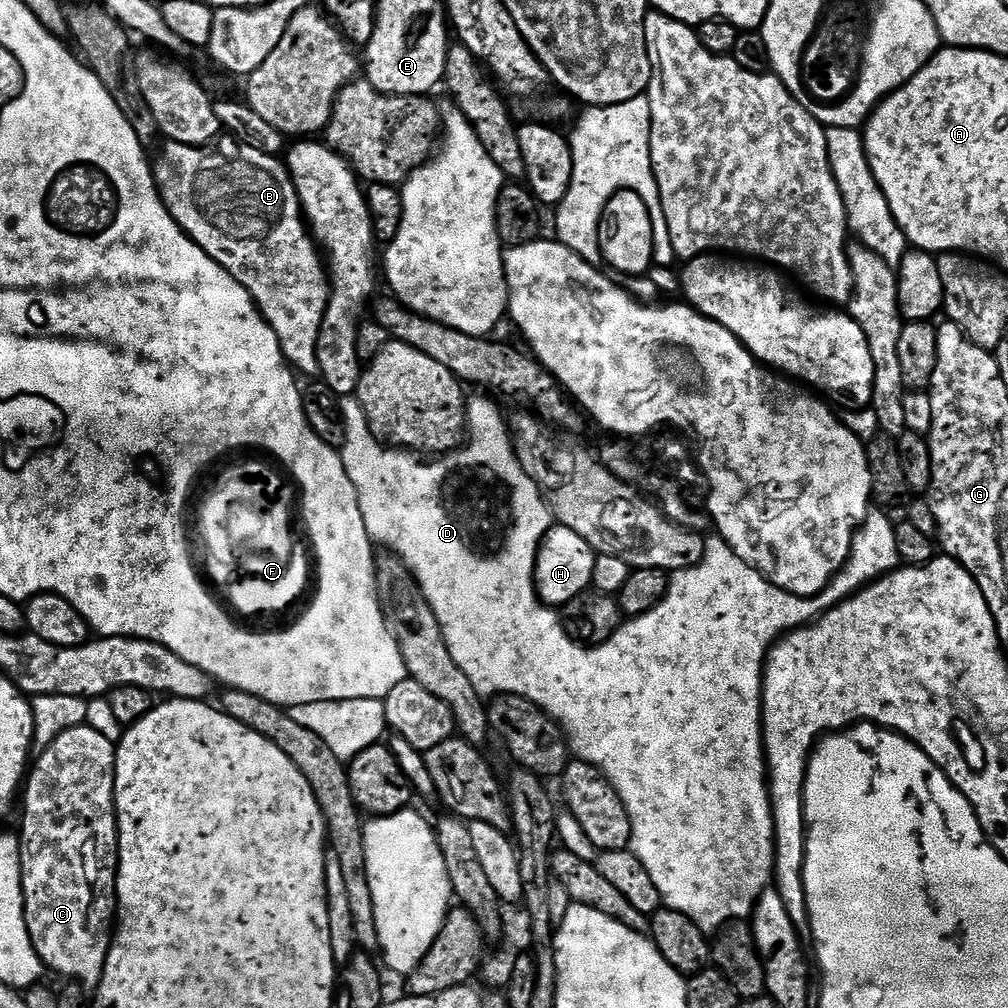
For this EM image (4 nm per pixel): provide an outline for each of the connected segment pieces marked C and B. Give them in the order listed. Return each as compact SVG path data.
M85 726L58 734L47 750L35 757L22 792L24 825L18 829L18 835L26 930L45 969L65 976L65 981L75 982L85 990L95 990L100 985L108 948L112 945L120 849L116 829L115 777L116 744L106 735Z
M227 134L199 148L171 142L165 145L154 156L152 173L166 210L199 248L206 250L206 254L214 258L218 266L222 266L252 295L252 301L264 315L264 320L272 327L274 334L278 334L280 349L289 365L301 377L319 377L318 334L328 309L330 281L322 253L310 235L285 161L262 154L262 150L254 150L254 146L241 144Z

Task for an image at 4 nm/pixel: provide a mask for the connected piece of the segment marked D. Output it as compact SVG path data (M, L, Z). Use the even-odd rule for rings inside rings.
M355 395L343 397L338 407L344 423L344 442L339 453L344 459L346 474L350 474L350 482L354 482L358 506L362 510L362 522L366 522L368 537L372 539L373 545L393 552L412 571L412 577L418 582L426 602L430 602L438 618L442 638L446 638L446 646L450 650L450 658L454 658L454 662L462 666L462 671L465 672L466 678L470 678L470 682L474 682L478 694L485 698L495 698L501 694L521 696L538 705L545 716L551 716L559 724L560 731L568 741L571 755L577 761L592 764L604 773L604 777L614 786L628 811L632 827L630 850L638 858L638 862L646 866L654 886L658 886L663 907L678 910L678 914L686 914L686 918L693 920L706 934L715 934L726 924L747 921L756 909L758 898L762 898L764 891L773 883L776 870L776 823L772 817L768 762L764 755L764 662L773 644L781 636L812 623L829 609L856 595L865 586L901 567L896 524L884 513L887 511L869 511L864 525L856 529L852 552L844 568L817 596L795 596L774 586L758 569L738 558L738 554L734 554L732 547L720 535L709 535L704 541L702 562L671 573L668 593L661 604L654 606L654 610L646 614L621 623L620 629L606 643L585 646L579 640L572 639L572 635L564 628L561 613L541 602L540 595L536 593L536 559L545 534L554 527L554 517L540 487L534 482L534 478L530 478L530 474L526 474L522 462L516 456L516 445L509 421L506 416L504 420L494 401L487 400L484 396L476 396L473 400L471 397L466 404L466 439L452 451L429 459L432 460L429 464L424 461L427 459L411 450L381 444L373 436L366 414L361 410Z

